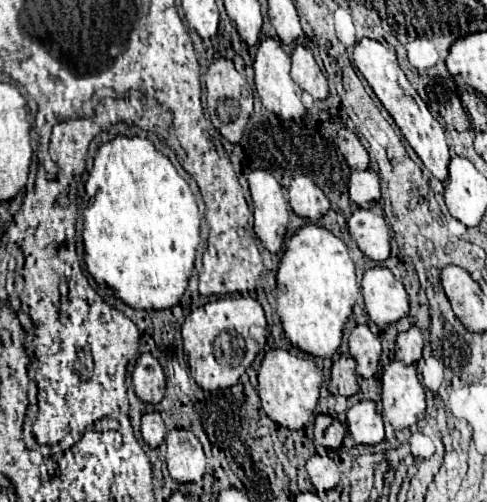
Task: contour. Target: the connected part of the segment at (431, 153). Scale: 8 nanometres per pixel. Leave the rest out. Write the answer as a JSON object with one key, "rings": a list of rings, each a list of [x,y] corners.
{"rings":[[[362,39],[354,47],[352,57],[354,57],[354,65],[364,75],[364,79],[368,81],[368,85],[372,87],[372,91],[376,93],[376,97],[380,99],[384,109],[392,115],[392,119],[400,127],[404,139],[410,143],[410,147],[416,151],[416,155],[422,159],[426,169],[436,179],[440,179],[444,183],[448,179],[448,161],[450,161],[450,149],[446,143],[446,133],[444,133],[442,125],[430,115],[426,103],[420,99],[416,89],[406,79],[404,71],[400,69],[400,65],[396,61],[396,51],[374,41],[374,39]]]}

